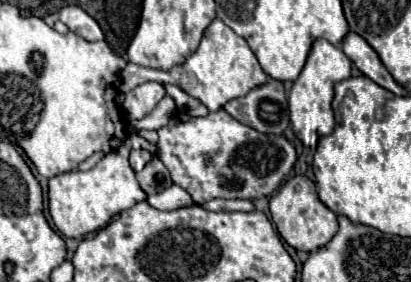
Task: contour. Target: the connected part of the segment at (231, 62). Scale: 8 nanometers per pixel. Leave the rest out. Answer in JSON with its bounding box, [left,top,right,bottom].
[120,17,268,111]

